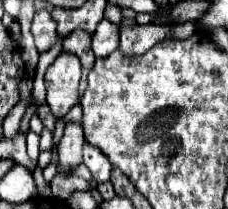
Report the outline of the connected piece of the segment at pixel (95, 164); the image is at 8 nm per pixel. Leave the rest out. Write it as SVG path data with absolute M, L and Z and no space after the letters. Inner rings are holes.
M89 142L83 146L83 164L89 168L89 172L93 174L95 182L105 182L109 180L109 172L111 172L111 164L109 158L95 146L91 146Z

